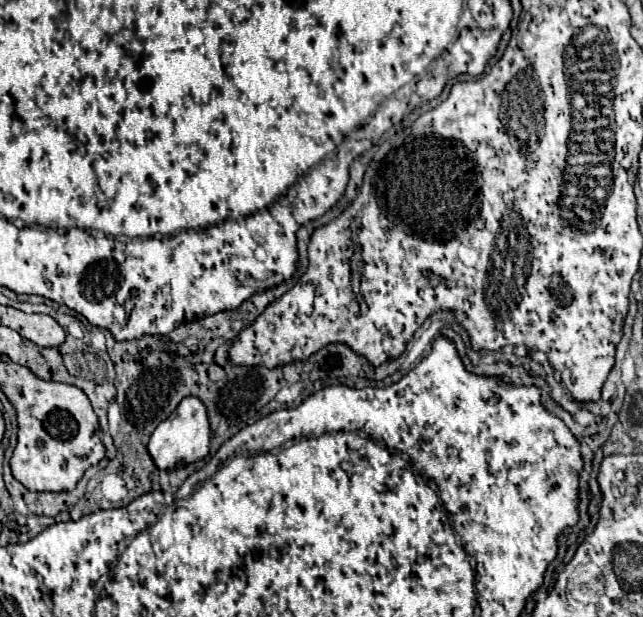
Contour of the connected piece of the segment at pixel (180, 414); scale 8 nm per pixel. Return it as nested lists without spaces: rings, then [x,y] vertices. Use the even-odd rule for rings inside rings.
[[[187,396],[181,400],[177,410],[155,428],[147,450],[155,460],[157,468],[167,470],[167,468],[175,468],[177,464],[191,464],[199,458],[205,458],[209,454],[209,442],[211,442],[211,428],[209,428],[205,404],[195,396]]]

